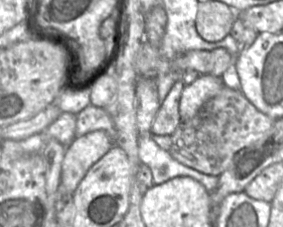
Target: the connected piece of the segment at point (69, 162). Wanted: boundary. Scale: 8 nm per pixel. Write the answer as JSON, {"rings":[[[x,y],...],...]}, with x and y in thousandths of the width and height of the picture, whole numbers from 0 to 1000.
{"rings":[[[339,573],[265,604],[230,656],[212,811],[258,850],[314,740],[403,639],[371,573]]]}

